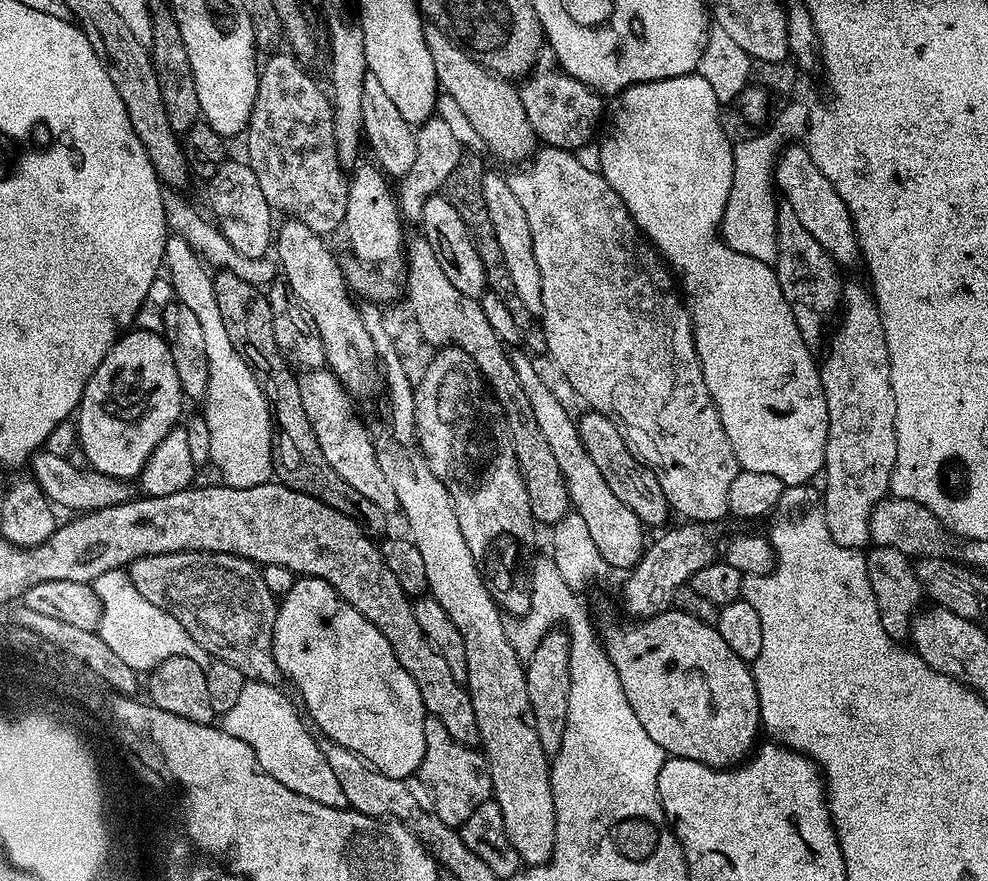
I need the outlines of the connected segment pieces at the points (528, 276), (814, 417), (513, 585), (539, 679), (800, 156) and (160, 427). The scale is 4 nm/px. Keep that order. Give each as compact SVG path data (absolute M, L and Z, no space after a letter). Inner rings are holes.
M492 170L484 173L482 198L486 202L488 220L494 226L494 238L498 238L498 247L502 249L506 270L510 270L510 278L514 281L514 290L518 290L518 298L526 302L526 310L538 314L542 310L542 274L538 274L538 262L534 262L534 242L530 238L530 222L526 222L522 202L518 202L514 190L510 190L507 179Z
M689 74L686 76L675 76L674 78L666 78L665 80L651 80L645 84L632 84L630 87L624 89L623 92L615 93L614 99L616 100L606 112L606 127L603 129L602 135L599 137L598 143L600 146L600 170L601 176L606 178L606 182L614 191L618 194L618 198L622 198L622 202L626 206L626 210L630 210L630 214L634 218L634 222L640 228L640 231L644 233L644 239L664 257L669 269L674 273L675 279L678 281L679 287L682 289L682 299L687 307L688 316L692 319L692 337L696 343L696 353L700 359L700 365L702 366L702 374L706 378L706 390L710 390L712 395L712 401L714 406L718 410L718 414L722 418L722 426L726 430L726 438L730 442L730 446L734 450L736 455L736 461L740 463L741 469L745 472L753 472L754 474L774 474L774 478L778 478L786 486L804 486L812 480L820 472L820 467L824 464L824 459L829 455L826 450L826 442L828 441L828 411L826 410L826 394L824 393L824 387L820 381L820 370L818 367L818 360L815 360L813 349L809 348L808 344L802 338L802 334L798 330L798 322L794 318L792 313L792 307L790 302L786 302L786 294L782 294L782 286L778 286L778 278L776 277L776 269L771 264L766 262L758 262L758 258L750 258L750 254L738 254L738 250L730 250L730 246L726 246L726 242L720 237L720 223L722 222L722 214L726 210L726 202L729 198L730 186L733 182L734 176L734 154L732 153L734 144L733 141L728 141L728 136L724 133L724 124L720 121L720 109L722 109L722 103L714 94L713 86L706 82L706 78L699 74Z
M441 347L432 356L432 361L424 368L420 380L415 385L414 418L416 419L416 439L418 447L428 459L430 470L446 486L458 514L458 526L462 526L462 538L470 546L480 565L492 597L500 605L501 613L519 618L530 608L530 595L512 575L520 564L520 551L532 540L538 525L532 516L530 494L526 494L526 482L520 473L518 458L514 454L512 439L500 408L490 395L484 383L484 376L478 370L474 358L460 348Z
M553 630L546 633L536 647L536 653L526 661L524 670L526 690L530 694L530 710L538 730L538 742L549 758L556 755L562 746L562 734L566 730L566 714L570 698L570 660L568 658L568 633L564 630Z
M789 143L777 155L774 184L779 195L790 206L790 210L794 210L794 214L798 214L802 226L806 226L806 230L810 230L810 234L814 234L818 246L822 246L822 250L826 250L826 254L830 254L830 258L835 260L837 265L845 266L844 264L852 264L855 260L861 259L856 227L852 216L848 213L846 202L842 202L838 190L834 190L834 186L830 182L830 178L826 178L826 174L822 174L822 170L818 170L818 166L810 158L810 154L804 149L803 144Z
M129 330L116 341L102 358L98 370L86 382L86 390L80 399L80 406L75 413L78 448L86 459L87 467L94 472L101 472L119 480L131 481L139 477L146 466L154 446L166 438L172 428L177 427L180 407L186 404L184 391L180 389L178 373L174 370L174 358L170 358L170 346L158 332Z

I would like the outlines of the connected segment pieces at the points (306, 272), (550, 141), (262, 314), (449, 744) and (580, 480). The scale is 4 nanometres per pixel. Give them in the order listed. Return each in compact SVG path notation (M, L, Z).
M291 218L283 222L285 224L281 228L279 225L274 232L274 256L276 252L284 271L281 272L283 279L318 326L318 334L322 334L324 363L349 393L357 397L368 396L376 387L381 387L382 372L378 367L376 347L360 317L360 308L352 301L345 269L342 264L340 268L335 254L328 249L329 241L310 230L306 222Z
M550 50L541 51L531 72L523 77L518 91L522 106L526 106L526 118L530 118L530 126L547 147L575 150L593 143L606 112L606 104L600 101L603 100L601 93L566 74Z
M223 270L215 273L212 281L214 286L214 298L218 298L218 311L222 313L222 322L226 326L227 332L230 334L230 342L234 342L234 346L240 349L242 355L246 354L262 354L266 356L266 370L274 372L270 380L272 386L262 386L264 394L272 394L274 398L268 400L276 400L280 408L280 417L282 424L286 428L286 432L290 434L290 438L274 438L274 476L279 483L286 485L290 490L298 490L302 494L310 494L314 498L318 498L326 506L330 506L334 510L338 510L342 514L346 514L354 521L359 528L363 528L369 534L377 534L384 528L384 520L386 513L378 510L378 506L374 506L374 502L370 502L370 498L365 498L363 494L358 494L358 490L354 490L354 486L344 481L340 475L326 462L326 454L322 454L322 446L318 446L318 442L312 442L314 439L314 430L311 426L306 426L306 416L302 416L302 412L298 410L298 396L302 396L298 390L300 385L297 373L294 371L293 365L287 356L280 351L276 335L274 334L274 318L270 310L270 302L267 295L263 291L256 289L257 285L250 281L244 281L233 272L225 272Z
M425 715L424 733L426 750L422 754L418 778L432 795L432 809L438 818L451 828L459 829L482 802L493 799L488 761L484 759L483 751L450 738L450 730L446 730L436 716Z
M527 351L524 352L511 353L514 374L518 374L518 382L522 382L522 390L526 390L530 406L534 406L534 418L538 418L538 427L546 437L546 442L550 442L550 454L554 454L554 459L558 461L558 470L562 470L564 482L568 486L569 505L586 521L590 539L593 540L594 546L598 546L600 559L607 567L609 564L612 568L624 568L623 570L635 568L644 556L646 526L638 518L638 514L634 514L634 510L630 510L630 506L626 506L626 502L620 501L614 490L606 486L606 478L602 478L598 466L594 466L590 454L586 454L582 446L574 416L564 409L563 402L540 377L535 362L531 360L533 357Z

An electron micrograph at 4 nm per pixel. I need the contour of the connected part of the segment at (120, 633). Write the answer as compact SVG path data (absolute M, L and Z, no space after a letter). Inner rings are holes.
M125 569L106 570L106 574L93 580L91 585L100 599L98 631L102 642L106 642L106 646L110 646L110 650L114 650L114 654L118 654L118 658L122 658L122 662L126 662L126 666L130 666L137 674L151 673L152 669L166 662L166 658L175 656L190 658L203 665L209 663L208 651L194 642L190 634L186 634L178 618L147 600L137 590Z

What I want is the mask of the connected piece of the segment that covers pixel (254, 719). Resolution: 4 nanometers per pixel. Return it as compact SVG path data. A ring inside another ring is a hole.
M261 680L244 683L238 702L223 713L224 731L246 742L246 746L254 750L261 770L282 782L282 786L331 808L348 808L346 794L342 794L342 785L338 778L334 778L334 770L330 770L330 762L326 762L317 737L312 737L304 729L297 705L292 705L278 689L276 684L264 684Z

